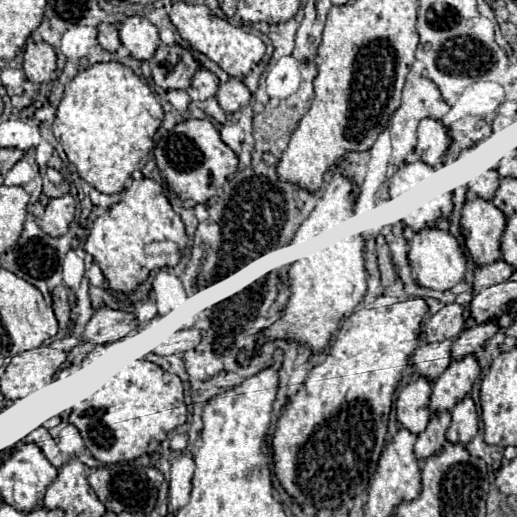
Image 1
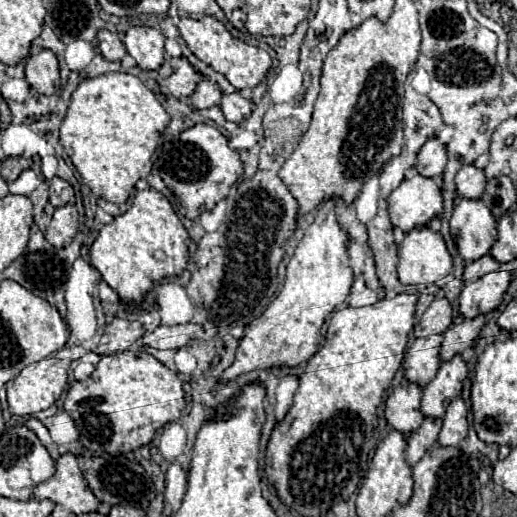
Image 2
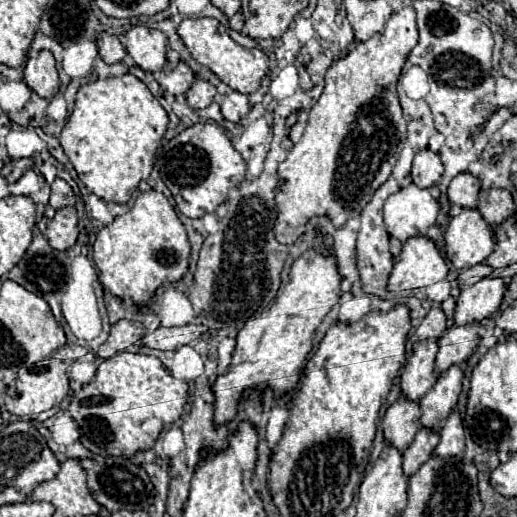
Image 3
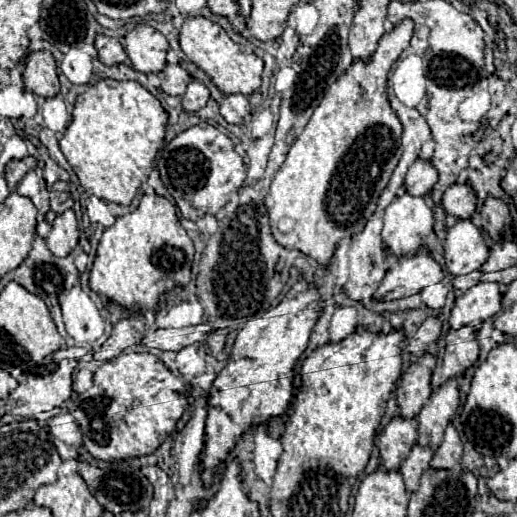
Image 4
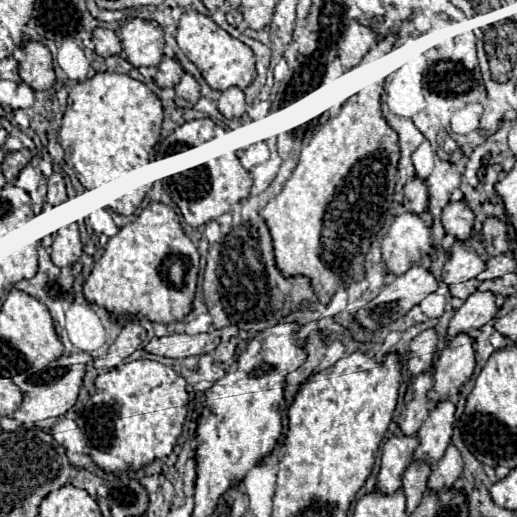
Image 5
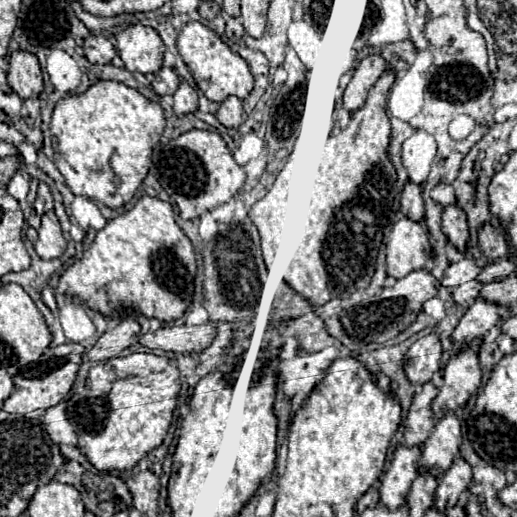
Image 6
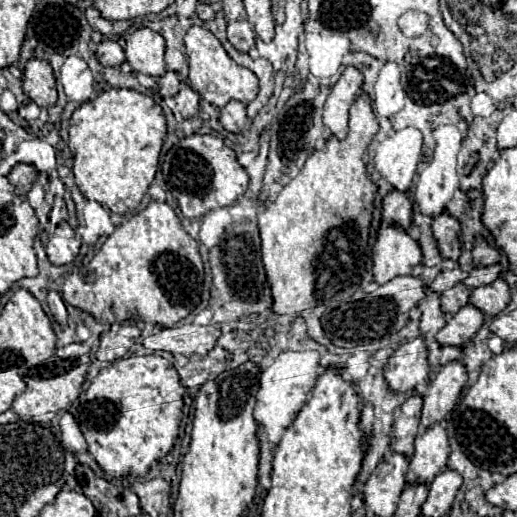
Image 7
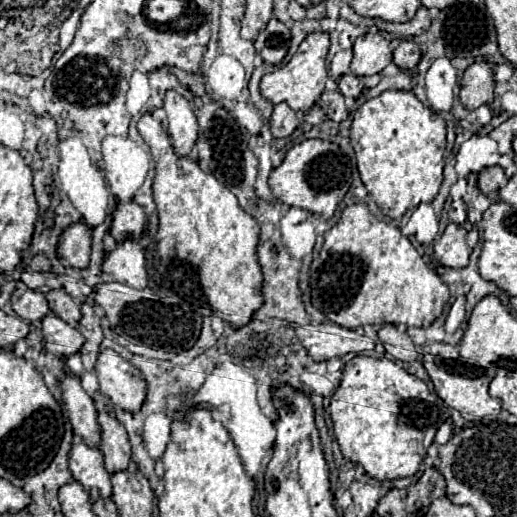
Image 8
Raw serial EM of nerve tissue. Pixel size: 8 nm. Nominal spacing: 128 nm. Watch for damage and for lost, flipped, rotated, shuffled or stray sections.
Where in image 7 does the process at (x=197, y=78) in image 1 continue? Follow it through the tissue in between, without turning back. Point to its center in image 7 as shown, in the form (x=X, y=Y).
(x=187, y=101)

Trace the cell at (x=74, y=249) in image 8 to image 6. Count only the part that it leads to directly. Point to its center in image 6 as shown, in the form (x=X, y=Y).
(x=455, y=226)

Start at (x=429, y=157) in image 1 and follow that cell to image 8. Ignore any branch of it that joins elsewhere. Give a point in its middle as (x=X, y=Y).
(x=129, y=220)

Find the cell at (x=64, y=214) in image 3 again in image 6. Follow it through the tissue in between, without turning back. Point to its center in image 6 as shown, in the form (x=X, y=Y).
(x=51, y=243)

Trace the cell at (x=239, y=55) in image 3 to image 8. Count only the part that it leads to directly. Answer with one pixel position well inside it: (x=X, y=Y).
(x=302, y=80)

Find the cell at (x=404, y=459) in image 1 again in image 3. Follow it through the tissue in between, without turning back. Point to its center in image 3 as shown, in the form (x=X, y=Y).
(x=383, y=497)

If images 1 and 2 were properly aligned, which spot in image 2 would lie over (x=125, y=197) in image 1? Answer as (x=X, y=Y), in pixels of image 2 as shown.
(x=130, y=205)

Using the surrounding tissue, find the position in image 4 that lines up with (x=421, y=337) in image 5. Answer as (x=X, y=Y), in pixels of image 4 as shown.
(x=419, y=333)

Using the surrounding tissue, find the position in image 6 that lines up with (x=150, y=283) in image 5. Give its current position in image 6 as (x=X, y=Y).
(x=145, y=275)

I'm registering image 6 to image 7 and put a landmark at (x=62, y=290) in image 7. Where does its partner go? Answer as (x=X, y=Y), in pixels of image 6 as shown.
(x=54, y=288)

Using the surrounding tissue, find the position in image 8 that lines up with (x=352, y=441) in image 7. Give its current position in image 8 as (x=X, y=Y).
(x=164, y=441)

